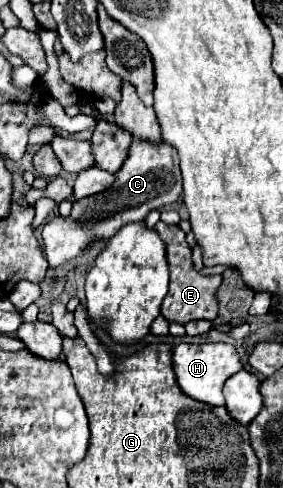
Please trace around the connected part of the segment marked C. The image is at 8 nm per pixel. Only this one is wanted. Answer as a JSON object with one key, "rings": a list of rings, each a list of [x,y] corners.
{"rings":[[[132,141],[128,157],[114,177],[116,181],[108,191],[74,201],[70,217],[56,215],[44,225],[42,239],[46,239],[46,259],[50,267],[64,265],[84,255],[84,251],[96,241],[108,241],[122,225],[142,221],[152,209],[174,203],[182,193],[179,157],[168,143],[152,145],[148,141]]]}

